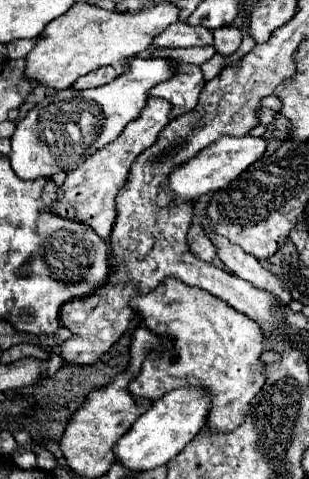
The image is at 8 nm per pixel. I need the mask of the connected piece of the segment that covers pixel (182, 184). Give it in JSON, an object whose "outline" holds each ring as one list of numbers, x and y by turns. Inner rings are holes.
{"outline":[[221,137,219,141,205,147,191,161,179,165,169,175,169,189,177,193,177,201,195,201,205,193,213,193,229,185,237,175,241,175,251,163,255,163,265,153,265,141,261,137]]}

